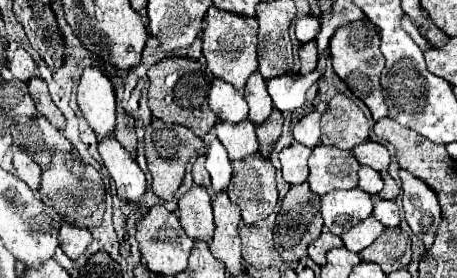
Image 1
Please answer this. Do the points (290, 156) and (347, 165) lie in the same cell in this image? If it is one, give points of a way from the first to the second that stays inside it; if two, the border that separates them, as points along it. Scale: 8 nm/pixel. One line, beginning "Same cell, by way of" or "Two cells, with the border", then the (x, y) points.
Two cells, with the border (307, 181), (309, 173), (308, 159), (311, 155), (312, 149)

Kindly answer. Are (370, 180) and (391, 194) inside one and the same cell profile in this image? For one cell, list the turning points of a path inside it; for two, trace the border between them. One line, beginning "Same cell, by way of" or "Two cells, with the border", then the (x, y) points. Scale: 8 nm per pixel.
Two cells, with the border (378, 197), (379, 192), (381, 192), (384, 186), (384, 182), (381, 178), (380, 173)

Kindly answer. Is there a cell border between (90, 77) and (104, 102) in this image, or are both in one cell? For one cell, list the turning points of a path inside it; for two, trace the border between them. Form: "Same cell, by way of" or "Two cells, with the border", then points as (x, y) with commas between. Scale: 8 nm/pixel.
Same cell, by way of (92, 90)

